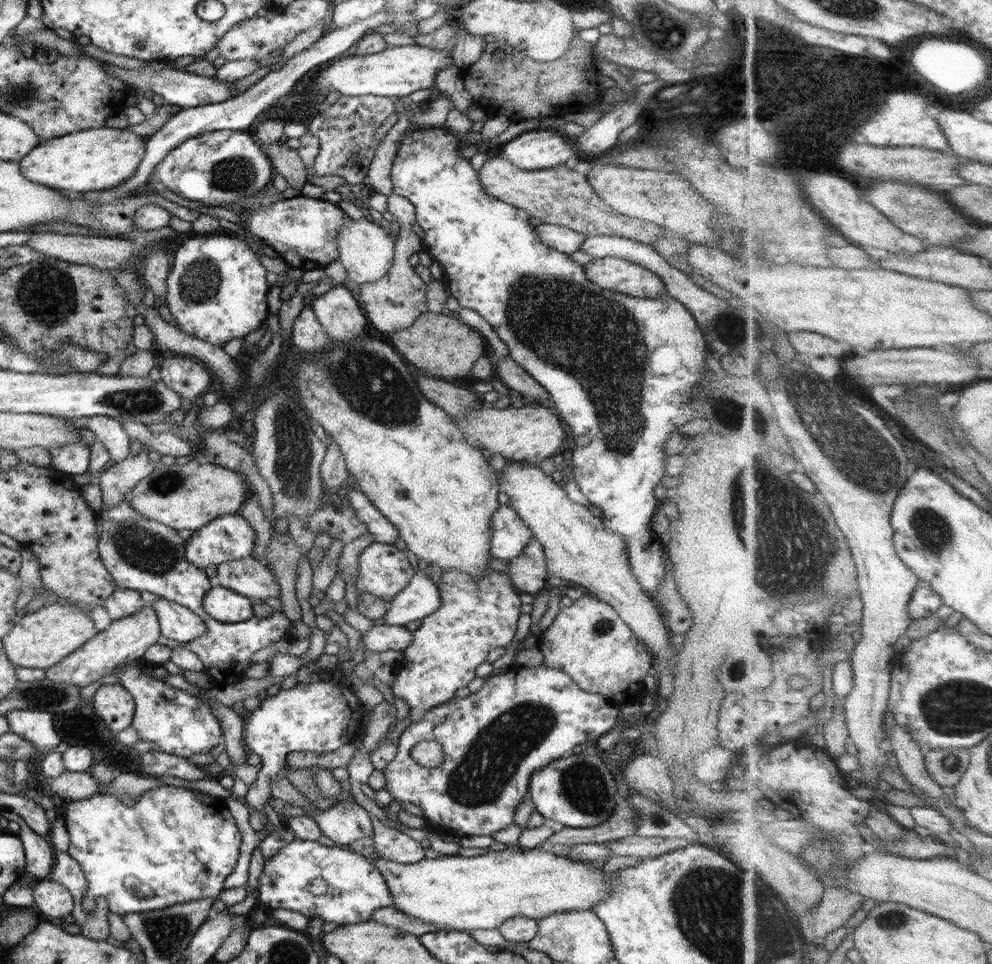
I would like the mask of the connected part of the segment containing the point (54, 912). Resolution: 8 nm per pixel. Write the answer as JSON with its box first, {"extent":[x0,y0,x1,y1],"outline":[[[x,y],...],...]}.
{"extent":[33,879,74,918],"outline":[[[41,879],[33,890],[34,904],[36,908],[54,918],[61,918],[71,914],[74,906],[74,897],[71,892],[60,883],[51,880]]]}

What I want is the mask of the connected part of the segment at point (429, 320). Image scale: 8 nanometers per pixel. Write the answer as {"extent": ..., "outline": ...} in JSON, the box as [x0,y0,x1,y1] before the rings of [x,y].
{"extent":[390,311,484,378],"outline":[[[426,311],[412,326],[397,330],[390,336],[392,346],[410,364],[426,374],[450,376],[450,378],[471,374],[474,363],[484,354],[484,338],[455,314],[438,314]]]}

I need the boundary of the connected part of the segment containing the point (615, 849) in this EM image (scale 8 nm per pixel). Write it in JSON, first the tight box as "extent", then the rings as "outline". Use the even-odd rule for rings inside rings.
{"extent":[605,834,693,859],"outline":[[[636,834],[605,842],[614,855],[643,857],[644,859],[657,857],[693,843],[691,840],[683,838],[665,839],[662,837],[643,837]]]}

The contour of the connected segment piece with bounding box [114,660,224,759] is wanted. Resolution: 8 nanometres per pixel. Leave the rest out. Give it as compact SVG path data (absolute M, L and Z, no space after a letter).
M137 660L133 664L114 668L120 684L133 696L135 711L131 728L136 730L139 740L152 742L154 751L185 759L192 754L208 753L224 741L217 716L204 701L152 675L142 673L143 664Z

